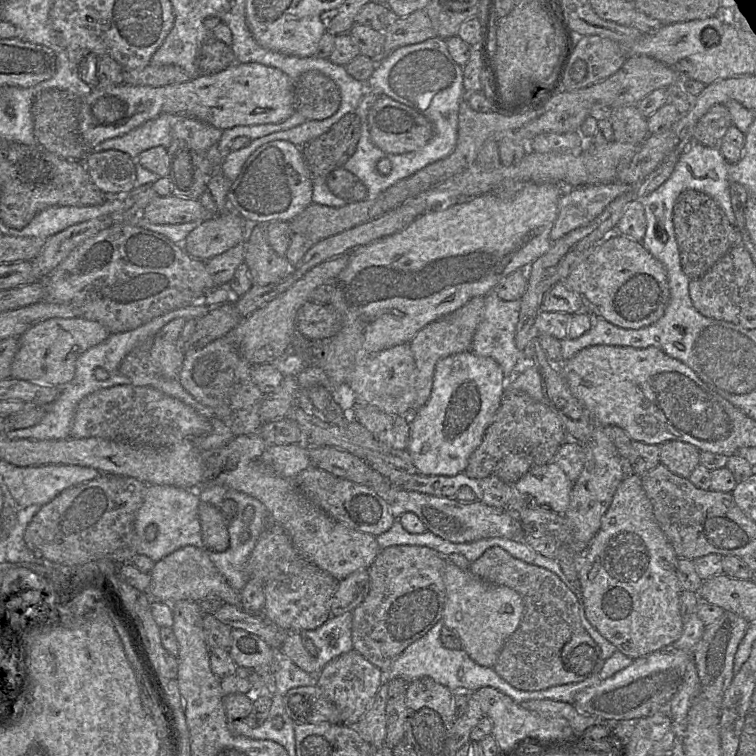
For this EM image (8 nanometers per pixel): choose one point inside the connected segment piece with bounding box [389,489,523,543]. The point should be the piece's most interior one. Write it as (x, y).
(456, 522)

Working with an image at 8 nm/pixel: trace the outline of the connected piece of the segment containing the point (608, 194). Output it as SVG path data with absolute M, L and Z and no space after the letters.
M614 181L567 188L558 202L558 215L550 231L551 242L591 223L607 205L634 186Z

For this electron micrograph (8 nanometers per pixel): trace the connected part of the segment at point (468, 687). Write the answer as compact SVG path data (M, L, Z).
M442 620L438 621L423 637L411 643L394 660L388 670L384 671L384 682L394 678L403 678L408 683L421 677L429 677L439 684L449 688L452 692L475 692L482 687L493 687L511 697L516 703L521 704L528 700L550 699L566 703L574 703L575 695L590 686L599 684L618 671L628 667L634 661L621 651L617 650L611 657L605 660L601 671L581 682L556 685L539 691L519 690L503 678L501 678L493 667L484 667L473 661L463 649L448 649L441 642L441 630L444 627Z

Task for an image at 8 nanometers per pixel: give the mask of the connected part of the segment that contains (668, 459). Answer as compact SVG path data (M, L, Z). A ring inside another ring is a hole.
M671 440L660 445L660 463L672 473L688 478L700 463L700 452L693 444Z

